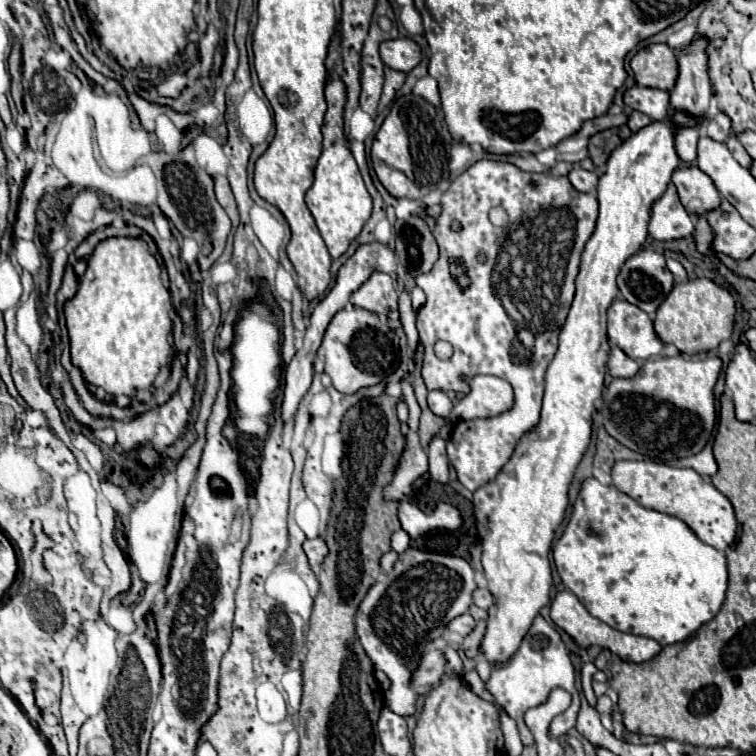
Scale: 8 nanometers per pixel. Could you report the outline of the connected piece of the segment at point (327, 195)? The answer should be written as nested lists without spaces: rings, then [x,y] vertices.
[[[329,75],[329,83],[325,87],[325,99],[327,99],[327,111],[325,111],[325,121],[323,121],[323,153],[317,161],[315,181],[305,195],[305,203],[317,223],[317,229],[329,249],[329,255],[333,259],[337,259],[347,251],[347,247],[361,233],[365,221],[371,215],[373,201],[359,175],[357,163],[355,163],[355,159],[347,147],[345,135],[343,135],[345,87],[343,87],[341,79]]]

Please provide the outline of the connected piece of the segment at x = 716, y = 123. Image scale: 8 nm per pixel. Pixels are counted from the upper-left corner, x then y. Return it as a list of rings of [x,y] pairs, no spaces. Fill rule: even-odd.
[[[719,111],[715,117],[711,117],[707,121],[707,129],[705,131],[707,131],[707,135],[711,139],[725,141],[729,137],[729,131],[731,131],[731,119],[723,111]]]

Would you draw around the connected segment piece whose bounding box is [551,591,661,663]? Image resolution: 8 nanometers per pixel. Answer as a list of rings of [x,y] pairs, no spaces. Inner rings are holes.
[[[561,591],[557,593],[557,597],[553,599],[551,603],[551,619],[553,623],[563,629],[579,647],[587,649],[587,647],[603,647],[603,649],[609,649],[611,653],[615,653],[621,661],[629,661],[629,663],[645,663],[645,661],[651,661],[659,651],[661,651],[661,645],[649,637],[637,637],[637,635],[631,635],[631,633],[621,633],[613,627],[609,627],[607,623],[595,619],[583,605],[581,601],[571,593],[571,591]]]

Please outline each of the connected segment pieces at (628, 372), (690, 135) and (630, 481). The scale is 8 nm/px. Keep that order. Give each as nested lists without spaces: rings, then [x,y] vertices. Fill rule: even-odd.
[[[611,347],[609,351],[609,373],[613,377],[633,377],[637,371],[639,371],[639,365],[637,361],[633,361],[631,357],[627,357],[619,347]]]
[[[679,127],[675,131],[675,149],[681,161],[691,161],[697,157],[697,139],[699,139],[699,127]]]
[[[617,461],[613,465],[611,477],[613,477],[613,485],[619,491],[633,497],[639,505],[657,509],[667,515],[675,515],[681,521],[685,521],[703,543],[719,551],[725,551],[733,543],[737,533],[733,505],[703,475],[691,469],[677,469],[653,461]]]

